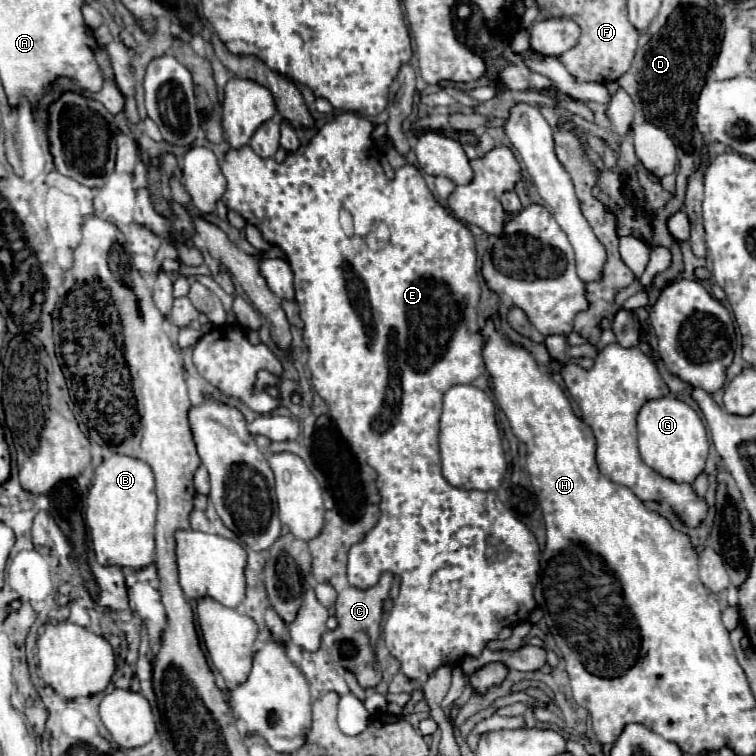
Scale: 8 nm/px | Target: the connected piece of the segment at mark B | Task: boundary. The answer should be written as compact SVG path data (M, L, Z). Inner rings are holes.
M111 455L97 471L86 496L85 519L99 565L143 569L155 557L155 479L149 465L125 455Z

